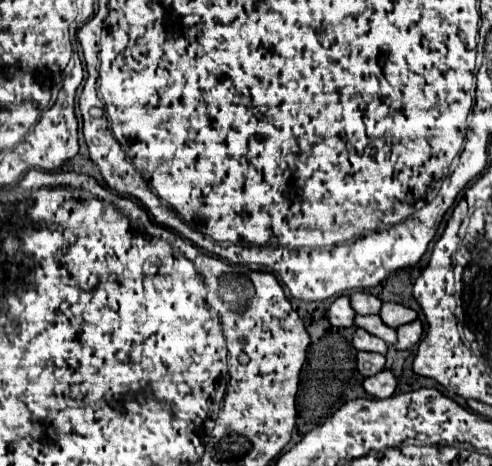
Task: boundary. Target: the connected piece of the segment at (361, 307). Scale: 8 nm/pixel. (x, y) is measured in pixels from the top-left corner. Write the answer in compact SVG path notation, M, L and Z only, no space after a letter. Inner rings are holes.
M352 292L350 294L350 304L356 314L378 314L382 300L368 294L368 292Z

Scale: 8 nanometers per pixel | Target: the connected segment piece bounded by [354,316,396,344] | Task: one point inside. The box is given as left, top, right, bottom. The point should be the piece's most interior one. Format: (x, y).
(373, 324)

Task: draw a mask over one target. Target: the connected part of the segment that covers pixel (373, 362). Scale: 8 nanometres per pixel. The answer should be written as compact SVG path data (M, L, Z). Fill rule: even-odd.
M358 352L356 354L356 368L362 376L374 376L384 368L386 358L382 354L372 354L372 352Z

